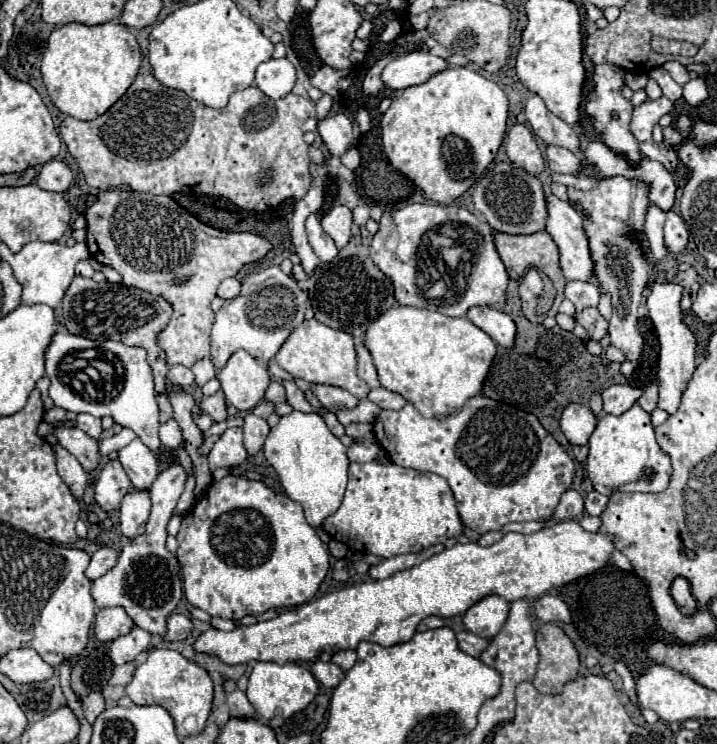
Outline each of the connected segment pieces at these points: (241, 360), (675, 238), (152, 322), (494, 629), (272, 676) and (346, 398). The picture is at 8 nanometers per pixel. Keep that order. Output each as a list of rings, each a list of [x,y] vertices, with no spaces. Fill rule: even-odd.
[[[236,350],[226,366],[218,370],[218,380],[226,400],[236,410],[248,412],[264,398],[272,378],[268,370],[246,350]]]
[[[670,210],[668,216],[666,216],[664,242],[666,242],[666,248],[670,252],[674,252],[674,254],[684,252],[686,246],[688,246],[688,228],[686,228],[686,222],[674,210]]]
[[[76,276],[70,288],[64,294],[64,300],[58,308],[60,322],[66,326],[66,330],[74,336],[84,336],[90,340],[118,340],[126,346],[140,346],[148,352],[148,364],[154,374],[156,392],[166,390],[166,358],[164,352],[156,346],[156,334],[166,326],[172,308],[162,298],[156,298],[144,290],[128,288],[122,284],[122,292],[102,292],[102,288],[108,288],[108,284],[98,284],[88,278]]]
[[[486,596],[464,614],[464,626],[486,640],[492,640],[508,618],[510,604],[500,596]]]
[[[256,662],[254,670],[250,672],[246,690],[250,704],[256,708],[262,720],[270,720],[274,714],[282,714],[284,718],[288,718],[294,712],[304,710],[314,700],[316,694],[318,694],[318,682],[310,674],[310,670],[294,662],[282,666],[276,662]]]
[[[314,386],[314,394],[318,396],[320,404],[328,410],[342,410],[342,408],[356,408],[358,398],[352,396],[348,390],[336,388],[336,386]]]

